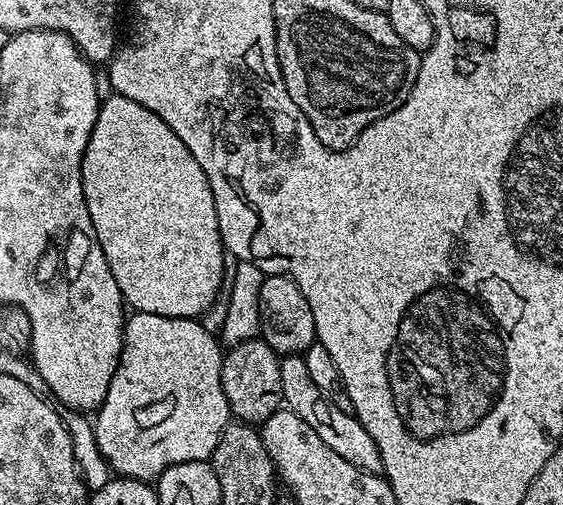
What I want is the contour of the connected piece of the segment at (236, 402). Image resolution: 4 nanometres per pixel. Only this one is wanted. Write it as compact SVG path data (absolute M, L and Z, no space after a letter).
M261 337L244 341L240 345L229 348L223 354L224 397L228 397L230 414L235 420L260 425L283 406L282 390L280 389L281 364L282 359L278 352L271 349L265 339Z

